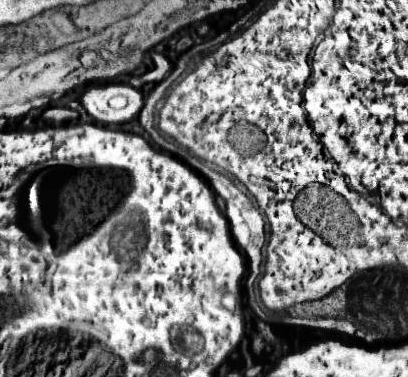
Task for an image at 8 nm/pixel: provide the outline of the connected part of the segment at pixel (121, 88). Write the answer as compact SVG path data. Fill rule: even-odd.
M105 82L83 88L81 106L101 124L123 124L135 118L143 106L143 94L129 84Z

